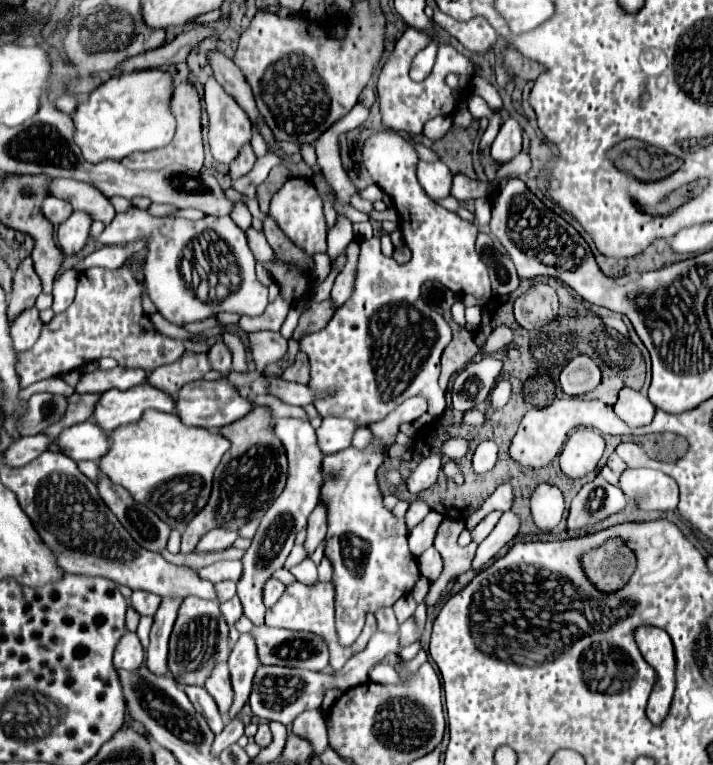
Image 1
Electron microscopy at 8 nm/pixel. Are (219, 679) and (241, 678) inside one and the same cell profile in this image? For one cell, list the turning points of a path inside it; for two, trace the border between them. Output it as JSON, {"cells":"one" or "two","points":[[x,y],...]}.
{"cells":"two","points":[[224,717],[228,713],[228,710],[230,709],[233,700],[233,690],[230,682],[229,664],[227,663],[227,661]]}

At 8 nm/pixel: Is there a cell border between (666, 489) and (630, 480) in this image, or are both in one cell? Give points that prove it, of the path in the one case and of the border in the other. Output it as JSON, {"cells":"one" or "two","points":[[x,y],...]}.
{"cells":"one","points":[[660,486]]}

